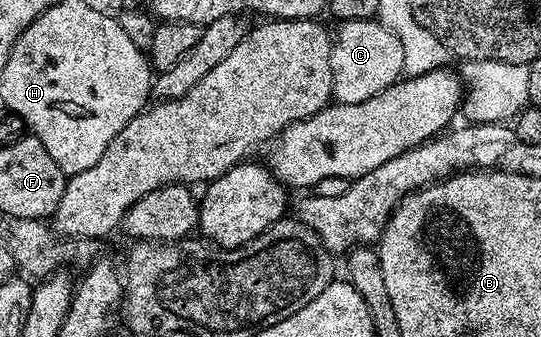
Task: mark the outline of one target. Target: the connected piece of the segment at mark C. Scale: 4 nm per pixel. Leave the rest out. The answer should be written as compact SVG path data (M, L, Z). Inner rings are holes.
M352 20L341 23L332 38L330 63L334 73L335 103L360 104L360 100L368 100L376 96L376 92L384 92L404 74L404 44L400 44L389 26L383 26L377 20L365 22Z

